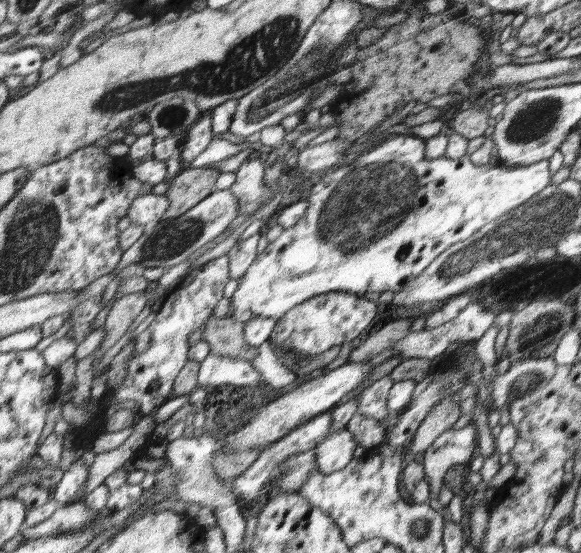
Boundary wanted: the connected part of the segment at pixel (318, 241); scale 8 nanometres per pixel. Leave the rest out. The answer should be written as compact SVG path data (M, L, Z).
M393 135L350 164L322 172L321 177L304 194L308 202L304 216L294 226L284 228L241 278L229 304L233 307L232 318L243 324L256 316L278 320L300 303L336 291L356 294L401 291L407 282L418 278L444 250L464 243L470 235L478 234L486 223L516 209L552 183L548 160L510 167L495 162L485 167L474 164L468 155L460 159L450 159L446 155L428 158L425 148L425 139L412 135Z

